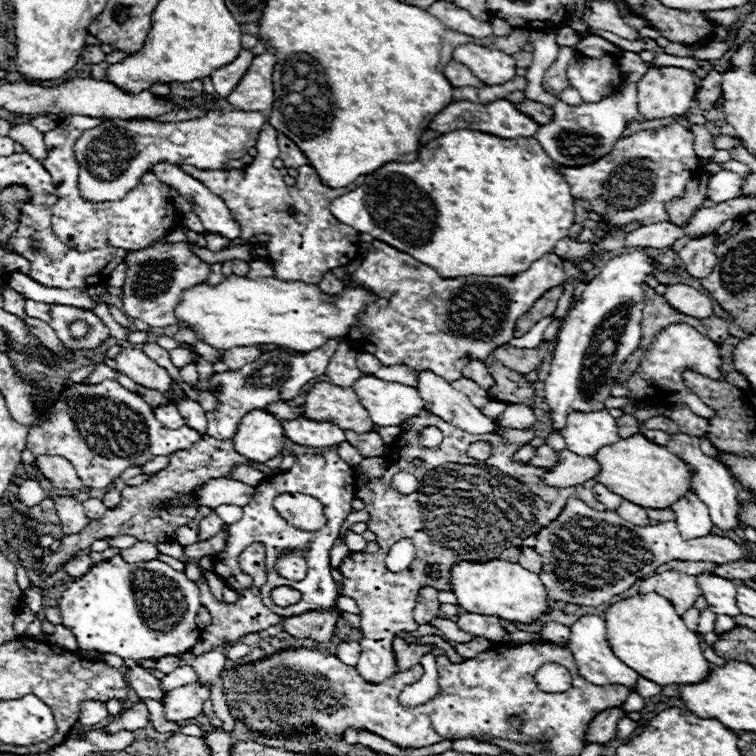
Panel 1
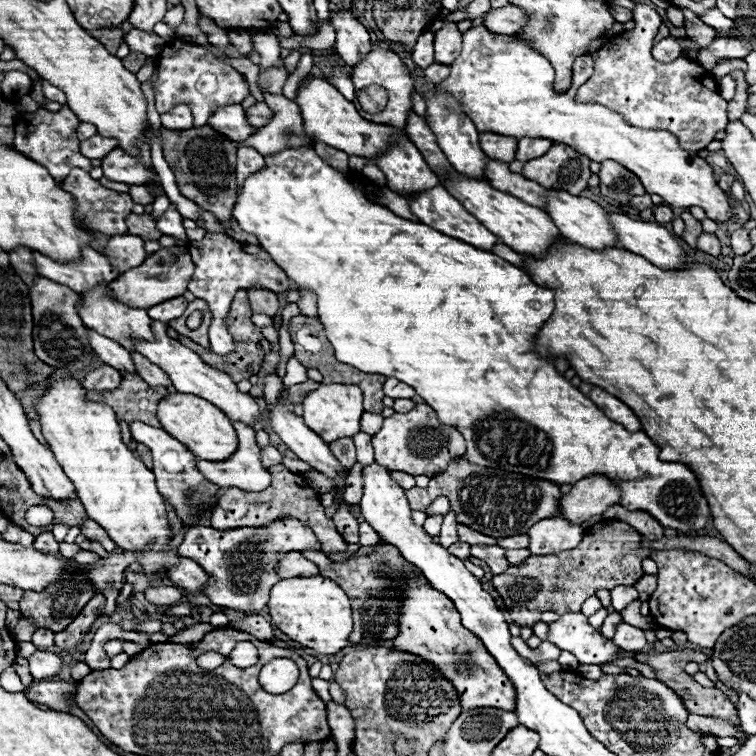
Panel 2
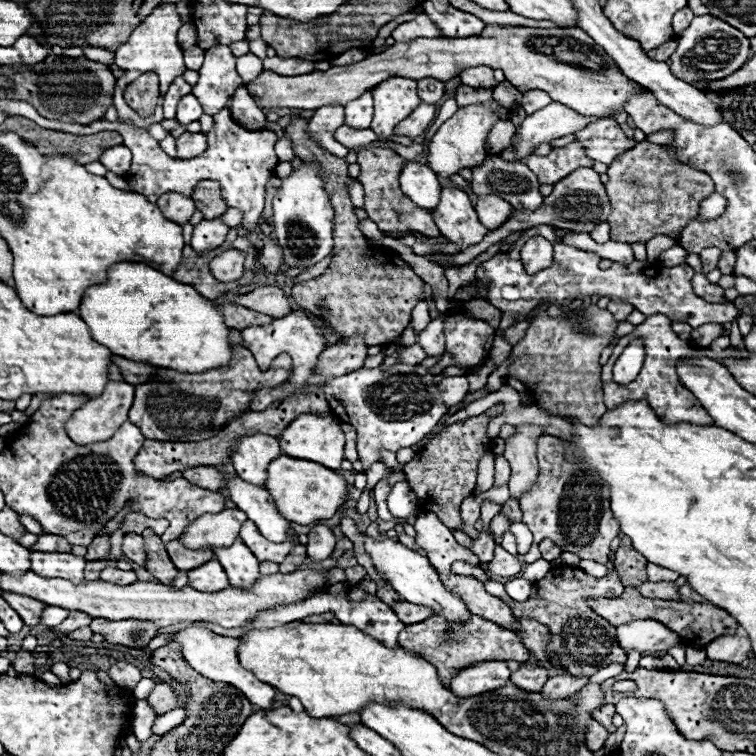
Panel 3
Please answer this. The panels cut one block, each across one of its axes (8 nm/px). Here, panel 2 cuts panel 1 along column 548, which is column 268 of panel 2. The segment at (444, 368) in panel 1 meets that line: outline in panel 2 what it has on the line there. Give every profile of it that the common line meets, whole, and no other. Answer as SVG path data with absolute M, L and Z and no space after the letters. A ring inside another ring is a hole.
M206 232L206 238L200 242L190 242L188 252L192 256L192 262L196 266L192 280L188 282L188 290L196 296L208 302L212 310L212 324L210 324L210 344L216 354L230 354L232 352L232 336L228 334L224 320L230 308L230 302L240 288L252 288L252 286L264 286L268 290L274 290L276 294L286 292L292 282L280 270L280 266L270 258L268 252L264 252L260 246L250 246L236 242L224 232Z

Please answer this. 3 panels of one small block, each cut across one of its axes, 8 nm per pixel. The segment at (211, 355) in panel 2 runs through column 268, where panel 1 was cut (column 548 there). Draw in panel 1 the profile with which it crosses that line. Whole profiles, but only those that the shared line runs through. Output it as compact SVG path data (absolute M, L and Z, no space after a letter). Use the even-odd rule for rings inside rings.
M542 344L538 348L532 350L512 350L512 346L500 346L492 352L492 356L500 362L504 362L504 366L520 370L520 374L528 374L530 370L538 370L538 366L542 364L542 358L546 354L550 354L554 350L554 344Z

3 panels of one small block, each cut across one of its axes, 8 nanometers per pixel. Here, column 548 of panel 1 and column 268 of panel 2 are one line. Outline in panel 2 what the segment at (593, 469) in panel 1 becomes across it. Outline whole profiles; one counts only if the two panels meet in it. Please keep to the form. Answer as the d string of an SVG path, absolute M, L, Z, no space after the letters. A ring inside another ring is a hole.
M232 422L238 432L238 450L224 462L198 460L200 472L220 488L240 488L262 492L270 484L270 472L262 466L262 448L256 444L256 432L244 424Z

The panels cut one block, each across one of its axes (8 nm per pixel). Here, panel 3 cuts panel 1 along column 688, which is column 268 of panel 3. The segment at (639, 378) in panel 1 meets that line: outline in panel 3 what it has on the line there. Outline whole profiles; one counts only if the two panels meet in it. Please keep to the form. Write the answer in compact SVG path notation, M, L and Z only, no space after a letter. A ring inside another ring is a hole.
M296 310L296 312L292 312L292 314L284 316L284 318L276 318L268 326L250 326L250 328L242 330L242 338L244 338L246 348L252 350L260 370L268 370L270 362L282 352L290 354L292 362L294 362L294 366L292 366L292 382L286 382L286 384L282 384L278 388L272 388L272 390L260 390L260 394L252 394L251 410L266 410L274 402L282 402L284 398L306 390L306 386L308 386L308 382L310 382L310 378L312 378L312 374L316 370L318 356L326 348L326 336L324 336L323 330L318 326L314 326L314 322L302 310Z

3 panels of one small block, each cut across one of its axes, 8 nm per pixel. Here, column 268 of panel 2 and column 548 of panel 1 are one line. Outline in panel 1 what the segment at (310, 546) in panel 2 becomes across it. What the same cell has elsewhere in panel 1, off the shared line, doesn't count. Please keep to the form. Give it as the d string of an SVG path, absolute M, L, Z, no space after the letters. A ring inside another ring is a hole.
M568 498L568 504L564 506L562 514L552 520L548 526L544 526L536 534L538 542L534 550L542 556L544 562L544 572L540 574L540 580L544 582L548 590L548 598L552 602L564 600L568 604L580 604L580 606L600 606L600 604L610 604L612 598L624 594L638 578L648 578L654 574L654 570L660 564L666 564L670 560L684 560L684 562L730 562L730 560L750 560L752 556L742 550L738 544L724 536L708 534L704 538L694 538L692 542L682 540L678 532L676 522L660 522L656 526L636 526L620 518L612 510L596 512L588 508L582 500L578 498Z

